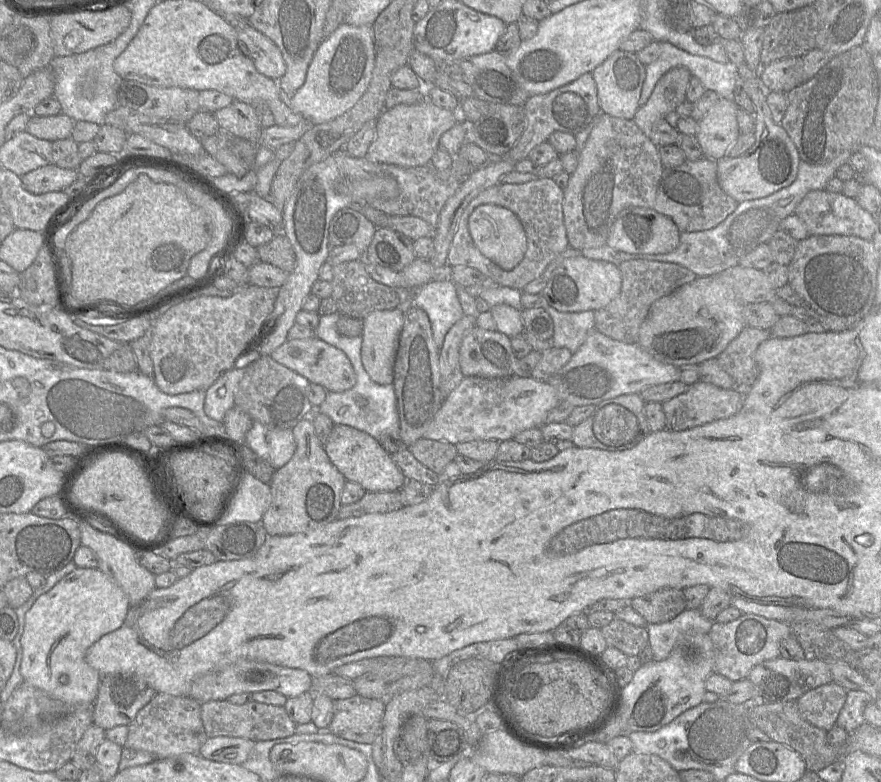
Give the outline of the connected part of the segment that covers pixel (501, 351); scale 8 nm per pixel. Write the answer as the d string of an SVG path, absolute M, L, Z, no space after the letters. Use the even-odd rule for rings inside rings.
M477 325L464 337L459 351L464 377L507 378L531 375L520 366L511 346L511 338Z

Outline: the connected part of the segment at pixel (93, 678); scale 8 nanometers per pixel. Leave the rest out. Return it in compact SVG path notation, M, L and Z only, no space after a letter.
M98 567L74 569L49 591L41 594L26 612L24 632L21 636L20 672L23 683L40 689L66 706L93 704L97 697L101 675L86 662L86 652L103 635L123 624L129 608L129 599L121 587Z

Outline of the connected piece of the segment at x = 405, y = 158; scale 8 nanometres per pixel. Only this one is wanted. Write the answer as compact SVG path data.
M427 98L415 104L398 104L383 110L376 120L376 137L365 158L374 163L415 168L430 164L439 148L439 140L447 130L459 121L459 112L453 112L432 104Z

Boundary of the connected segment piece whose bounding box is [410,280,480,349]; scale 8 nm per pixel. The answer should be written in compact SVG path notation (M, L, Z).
M452 280L431 281L418 288L410 289L415 289L415 291L413 292L412 307L418 307L427 313L429 321L431 323L433 339L439 349L441 349L443 346L443 342L447 332L464 315L477 318L480 314L476 308L476 298L468 294L463 287L457 286Z

